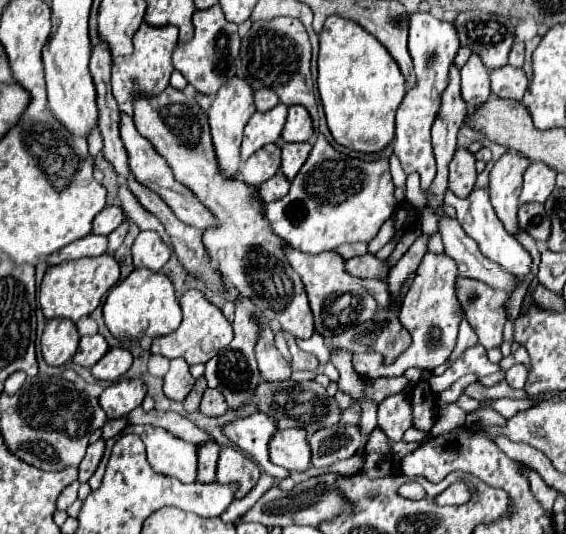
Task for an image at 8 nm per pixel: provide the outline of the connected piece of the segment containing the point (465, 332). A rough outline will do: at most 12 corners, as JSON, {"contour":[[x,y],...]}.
{"contour":[[466,317],[460,323],[458,345],[452,353],[456,361],[468,347],[478,343]]}

